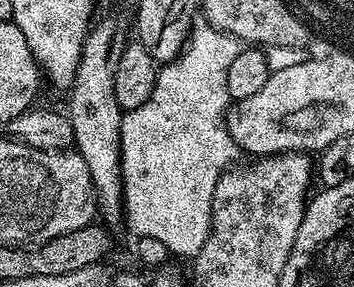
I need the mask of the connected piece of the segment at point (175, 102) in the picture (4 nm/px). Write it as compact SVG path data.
M196 23L191 29L191 34L187 38L183 51L179 53L178 63L180 65L203 63L207 64L207 68L179 69L175 68L179 66L160 67L155 77L153 94L149 94L149 102L145 102L142 106L137 106L132 112L123 113L123 121L121 122L119 133L121 134L121 170L123 171L123 215L126 227L131 227L135 231L134 235L136 237L153 238L157 242L163 243L172 257L187 256L187 258L194 258L201 250L201 246L205 246L205 242L211 236L211 207L215 197L215 187L217 182L223 177L224 172L228 171L238 161L235 159L240 159L241 156L238 146L235 145L233 138L229 134L225 119L225 113L233 104L227 89L229 86L229 65L232 64L233 58L237 58L237 54L240 51L240 41L236 40L235 37L219 32L209 23Z

